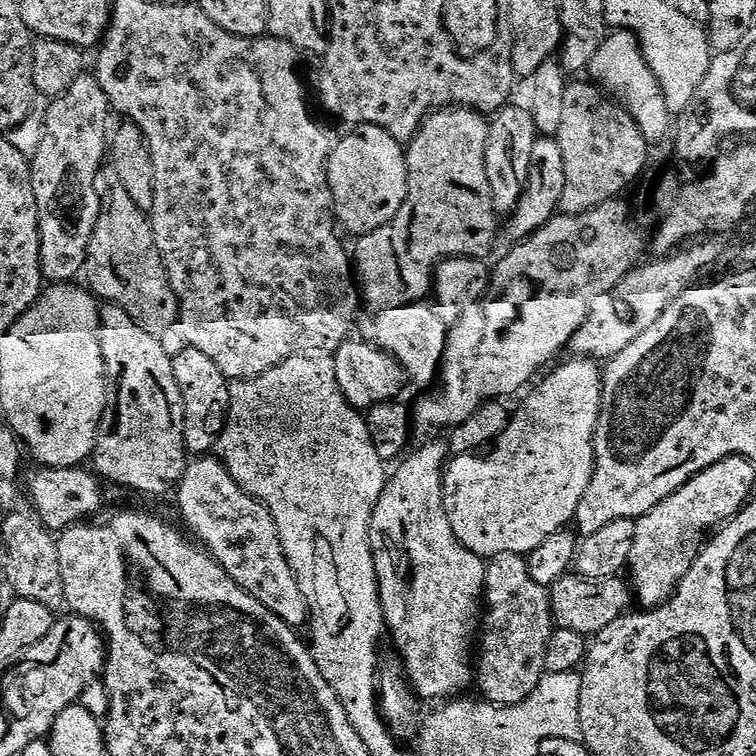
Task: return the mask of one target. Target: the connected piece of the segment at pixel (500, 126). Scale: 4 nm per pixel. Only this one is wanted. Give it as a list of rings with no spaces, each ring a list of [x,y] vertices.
[[[505,106],[491,117],[484,137],[484,157],[486,158],[486,178],[490,178],[492,205],[497,213],[511,213],[528,184],[528,175],[532,169],[532,155],[536,149],[538,131],[533,113],[527,107],[512,108]]]

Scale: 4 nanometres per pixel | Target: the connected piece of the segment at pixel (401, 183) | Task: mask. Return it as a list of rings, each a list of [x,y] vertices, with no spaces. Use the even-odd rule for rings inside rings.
[[[373,124],[359,125],[341,144],[337,143],[328,157],[328,181],[332,191],[334,215],[341,225],[344,224],[355,234],[372,232],[381,228],[400,213],[404,199],[408,193],[408,162],[406,148],[401,141],[393,138],[387,128],[379,128]]]

